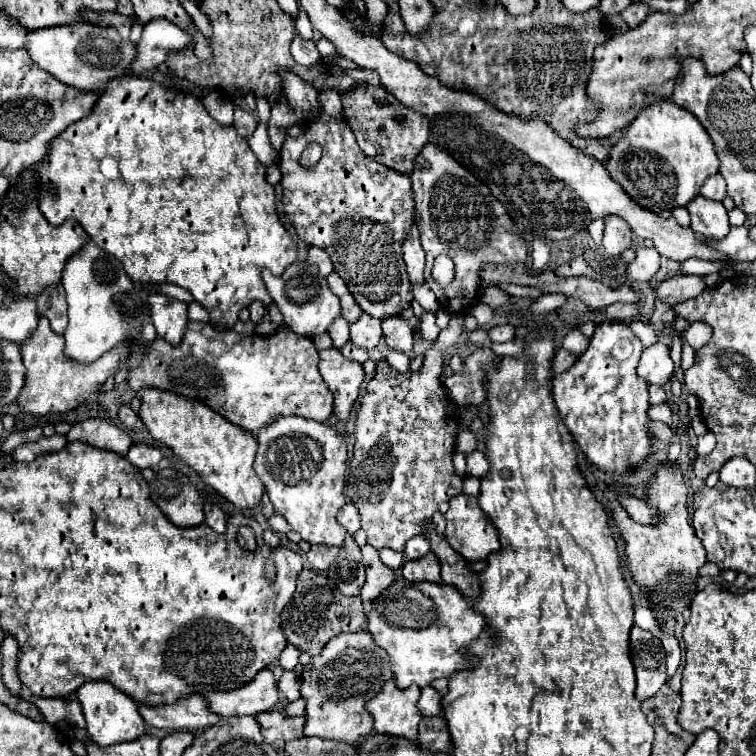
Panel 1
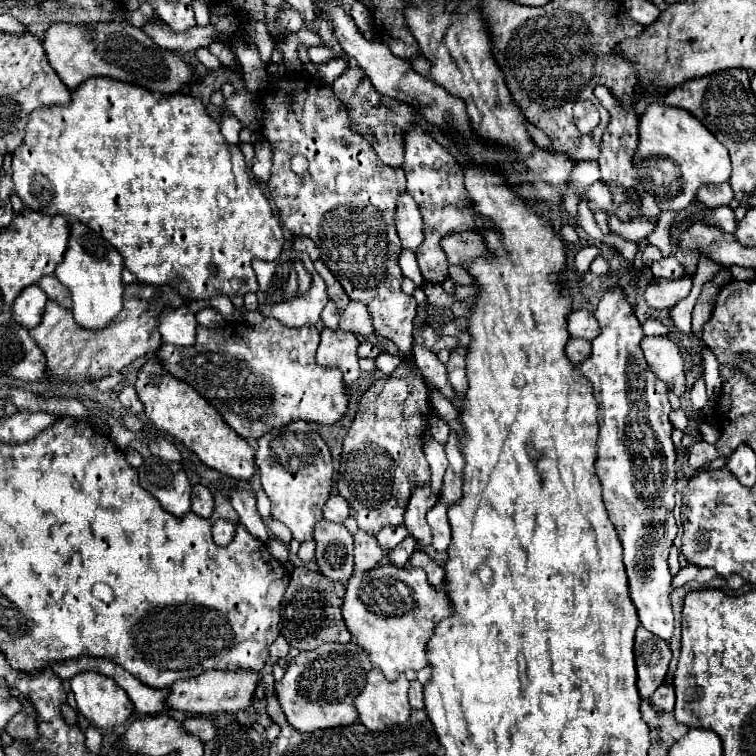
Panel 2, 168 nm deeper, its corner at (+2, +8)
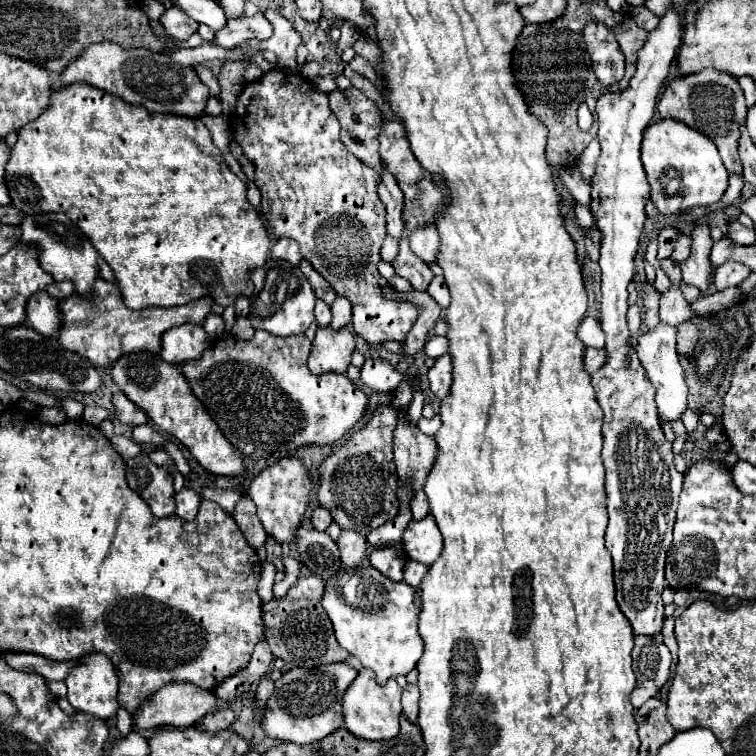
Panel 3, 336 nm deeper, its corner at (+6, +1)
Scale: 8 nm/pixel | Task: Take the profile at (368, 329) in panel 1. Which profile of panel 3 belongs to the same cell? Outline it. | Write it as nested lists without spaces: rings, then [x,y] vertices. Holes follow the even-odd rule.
[[[336,297],[336,301],[332,303],[330,309],[332,309],[332,323],[330,323],[332,329],[340,329],[340,327],[350,325],[350,321],[352,321],[352,305],[348,303],[348,299]]]

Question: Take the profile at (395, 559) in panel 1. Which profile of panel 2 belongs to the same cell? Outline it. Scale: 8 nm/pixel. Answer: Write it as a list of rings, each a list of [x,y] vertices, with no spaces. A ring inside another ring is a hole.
[[[400,526],[400,528],[382,528],[382,530],[376,534],[376,540],[378,540],[378,544],[382,546],[382,550],[388,552],[388,550],[396,548],[406,536],[408,536],[408,530],[406,530],[404,526]]]

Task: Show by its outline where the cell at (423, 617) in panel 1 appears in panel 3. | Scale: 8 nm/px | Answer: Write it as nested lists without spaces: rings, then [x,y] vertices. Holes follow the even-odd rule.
[[[374,567],[346,569],[332,583],[326,581],[322,607],[334,625],[336,639],[340,647],[360,659],[362,667],[376,673],[378,685],[384,685],[390,677],[408,675],[422,655],[418,635],[420,607],[414,603],[414,593],[404,581],[394,583]]]

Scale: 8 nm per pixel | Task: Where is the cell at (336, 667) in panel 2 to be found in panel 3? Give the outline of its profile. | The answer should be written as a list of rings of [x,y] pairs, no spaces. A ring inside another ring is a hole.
[[[326,663],[314,669],[294,667],[286,671],[276,683],[274,693],[268,703],[262,727],[268,737],[278,741],[292,741],[298,745],[308,745],[318,739],[324,739],[332,731],[344,727],[342,715],[342,697],[356,679],[358,671],[348,663]]]

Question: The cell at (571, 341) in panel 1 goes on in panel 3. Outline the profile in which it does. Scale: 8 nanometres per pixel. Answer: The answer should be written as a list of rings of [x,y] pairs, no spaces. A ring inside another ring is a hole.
[[[584,317],[584,321],[578,327],[578,339],[584,343],[584,347],[604,347],[604,333],[600,331],[600,323],[594,317]]]

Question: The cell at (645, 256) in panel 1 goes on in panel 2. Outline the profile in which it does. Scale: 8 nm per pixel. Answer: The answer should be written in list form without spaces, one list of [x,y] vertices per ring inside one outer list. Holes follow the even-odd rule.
[[[674,256],[670,258],[662,258],[660,262],[652,264],[652,274],[656,278],[670,278],[670,280],[678,280],[682,276],[686,276],[686,266],[680,264]]]

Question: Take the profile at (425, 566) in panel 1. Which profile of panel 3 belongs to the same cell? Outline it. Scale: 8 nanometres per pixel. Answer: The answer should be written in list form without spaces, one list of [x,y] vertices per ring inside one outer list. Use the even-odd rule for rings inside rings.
[[[406,559],[406,563],[404,563],[404,583],[408,583],[410,587],[416,589],[416,599],[418,599],[418,603],[420,603],[420,583],[422,583],[426,571],[428,571],[426,565],[416,563],[416,561],[412,561],[412,559]]]

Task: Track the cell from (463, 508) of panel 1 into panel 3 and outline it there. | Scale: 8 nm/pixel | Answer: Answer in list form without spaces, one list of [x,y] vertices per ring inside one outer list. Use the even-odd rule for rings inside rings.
[[[430,513],[420,521],[410,521],[402,543],[406,555],[424,565],[432,565],[442,553],[442,535]]]

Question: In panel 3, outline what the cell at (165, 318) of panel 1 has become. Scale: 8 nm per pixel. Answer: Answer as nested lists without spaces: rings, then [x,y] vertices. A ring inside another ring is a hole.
[[[180,325],[172,327],[162,335],[162,357],[168,363],[182,363],[196,359],[210,345],[202,325]]]

